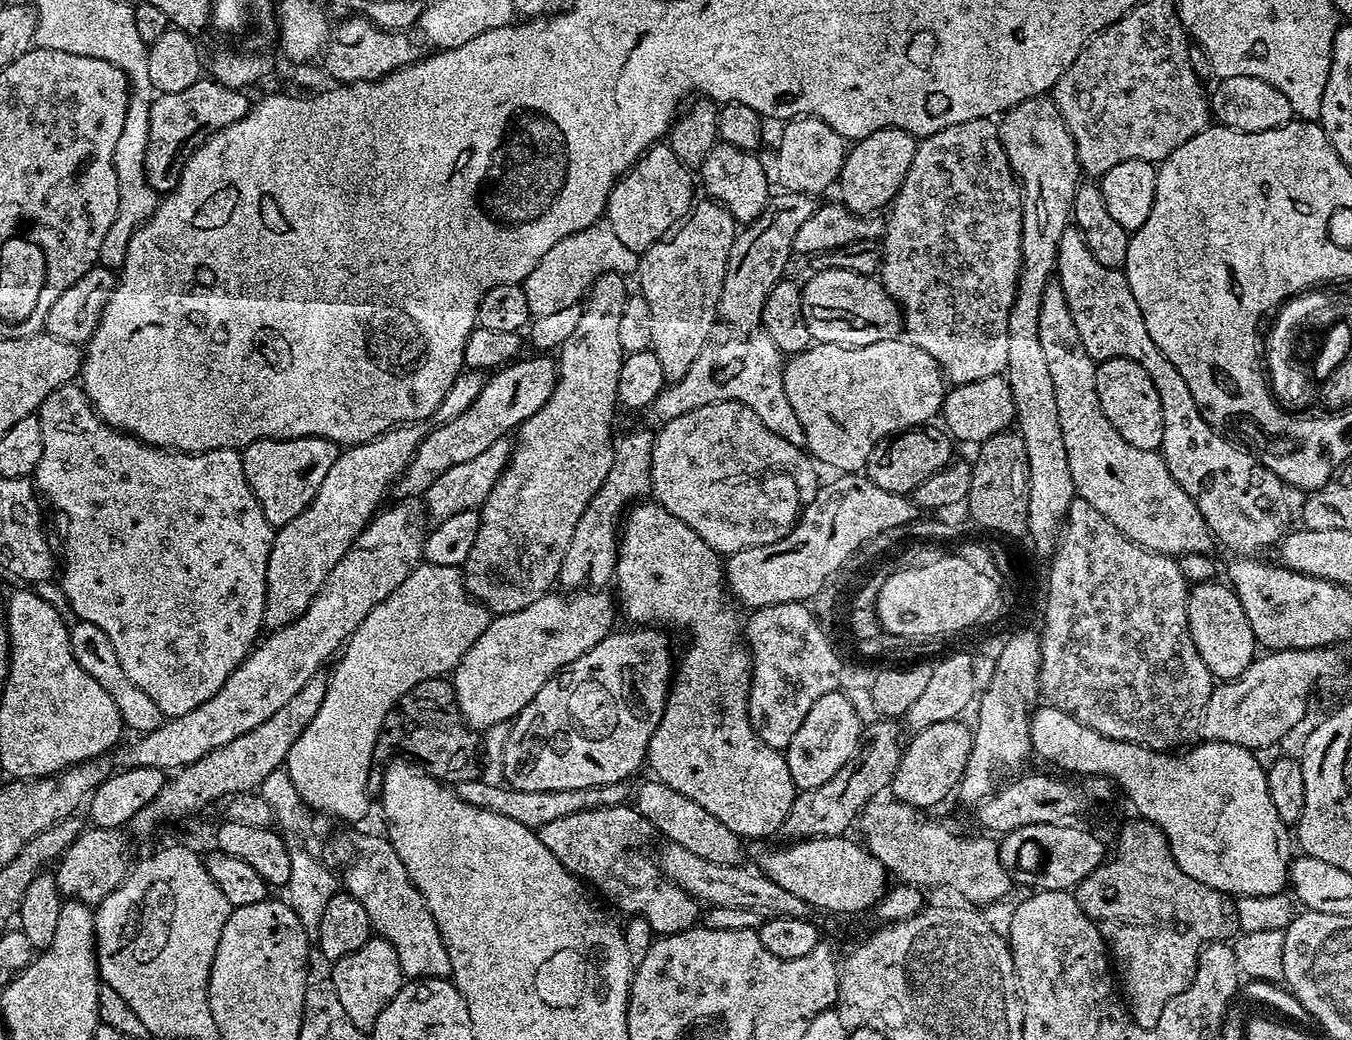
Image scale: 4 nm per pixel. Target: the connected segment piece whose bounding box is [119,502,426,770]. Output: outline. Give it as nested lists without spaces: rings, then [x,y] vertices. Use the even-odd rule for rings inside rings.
[[[408,502],[396,503],[400,504],[394,505],[393,508],[385,507],[372,517],[364,528],[364,533],[353,542],[350,550],[338,562],[338,566],[330,570],[326,582],[322,582],[306,614],[286,626],[269,631],[268,637],[265,635],[230,674],[230,678],[226,678],[222,690],[218,690],[214,698],[202,702],[202,706],[194,706],[194,710],[189,710],[187,714],[165,719],[164,724],[158,726],[158,730],[137,735],[133,744],[125,743],[119,749],[119,767],[179,770],[234,742],[234,738],[242,738],[242,734],[254,730],[254,726],[262,726],[262,722],[274,718],[274,714],[278,714],[278,710],[282,710],[282,706],[286,706],[286,702],[290,702],[290,698],[294,698],[294,694],[298,694],[298,690],[302,690],[302,686],[306,686],[306,682],[310,682],[310,678],[321,671],[320,667],[324,662],[332,655],[335,657],[343,649],[349,638],[358,630],[358,626],[362,626],[366,614],[370,614],[370,610],[374,610],[374,606],[378,606],[387,596],[394,594],[394,590],[398,590],[398,586],[402,586],[408,575],[421,564],[426,535],[425,529],[420,529],[421,509],[411,508],[408,505],[411,503]]]

